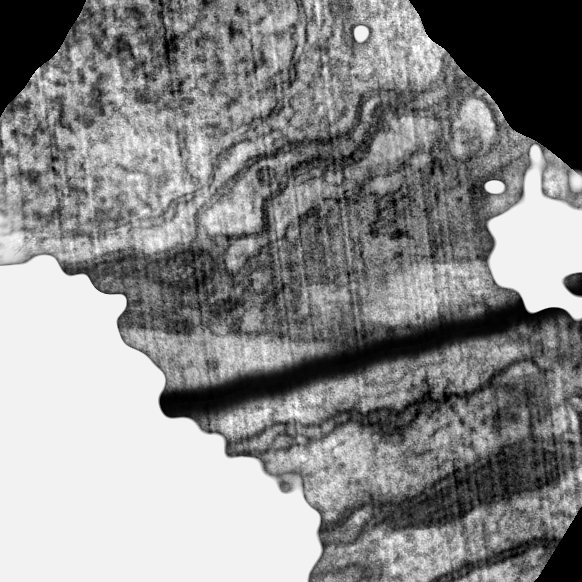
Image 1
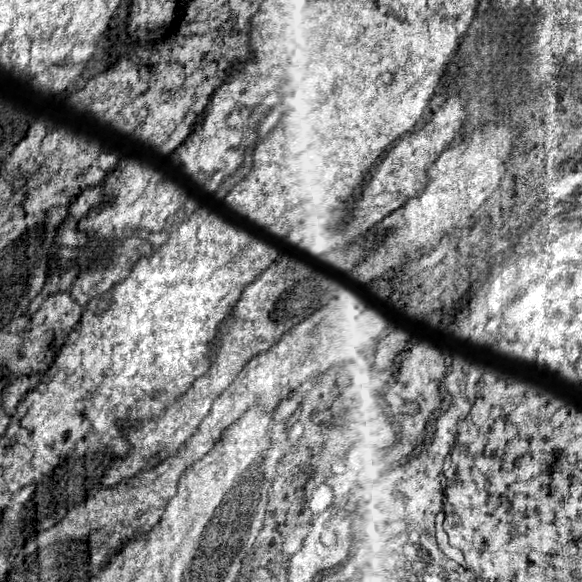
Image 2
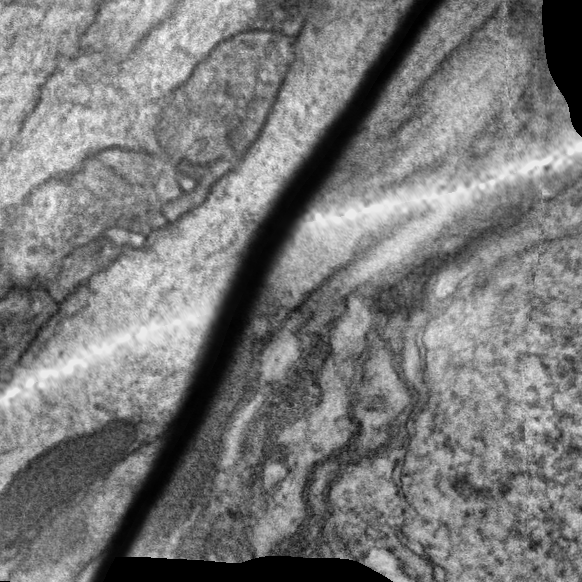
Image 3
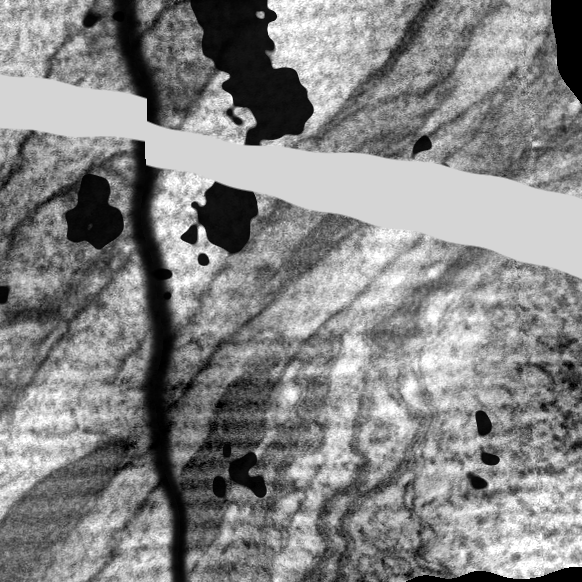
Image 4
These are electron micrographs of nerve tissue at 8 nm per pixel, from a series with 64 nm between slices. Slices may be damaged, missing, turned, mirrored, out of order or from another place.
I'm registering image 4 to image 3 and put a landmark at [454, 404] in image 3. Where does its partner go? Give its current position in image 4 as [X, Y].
[459, 420]

